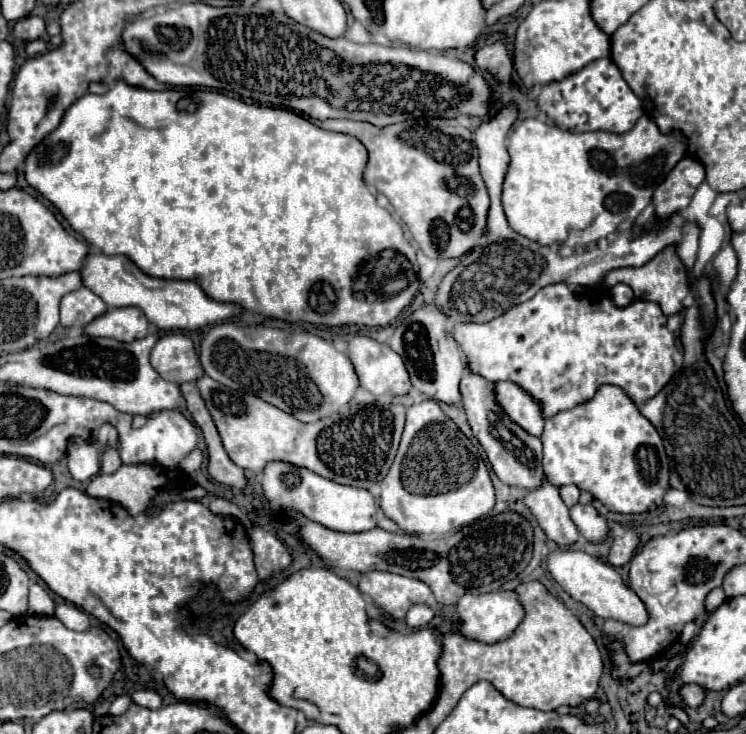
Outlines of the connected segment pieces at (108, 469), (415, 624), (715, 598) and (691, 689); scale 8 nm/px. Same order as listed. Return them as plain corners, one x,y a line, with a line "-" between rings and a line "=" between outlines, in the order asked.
117,445
106,447
101,457
101,472
105,474
112,474
116,472
121,465
122,461
=
413,605
413,609
409,609
409,613
405,617
405,623
411,629
423,629
433,621
433,617
435,617
435,613
427,605
=
721,587
713,589
713,591
707,595
707,599
705,599
705,615
709,617
709,615
711,615
723,601
725,601
725,593
723,593
723,589
721,589
=
687,685
687,691
685,691
685,699
687,699
687,707
701,707
703,701
705,701
705,693
707,689
703,689
701,685

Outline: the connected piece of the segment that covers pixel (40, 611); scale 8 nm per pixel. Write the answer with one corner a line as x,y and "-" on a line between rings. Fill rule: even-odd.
31,585
29,593
29,615
53,615
55,603
41,585

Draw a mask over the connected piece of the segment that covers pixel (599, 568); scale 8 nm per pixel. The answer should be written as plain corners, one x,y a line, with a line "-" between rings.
555,549
547,555
547,569
549,569
551,577
575,601
583,603
597,617
615,619
615,621
629,623
629,625
643,625
647,621
645,605
641,605
641,599
629,587
625,587
621,575
615,571
615,567
599,561
597,557
591,557
585,551
577,551
577,549

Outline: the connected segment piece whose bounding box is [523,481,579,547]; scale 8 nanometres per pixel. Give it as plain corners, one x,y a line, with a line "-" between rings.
543,481
537,489
525,493
523,503
535,515
549,539
563,547
569,547
577,541
577,527
573,525
573,521
569,521
569,507
559,497
557,487

